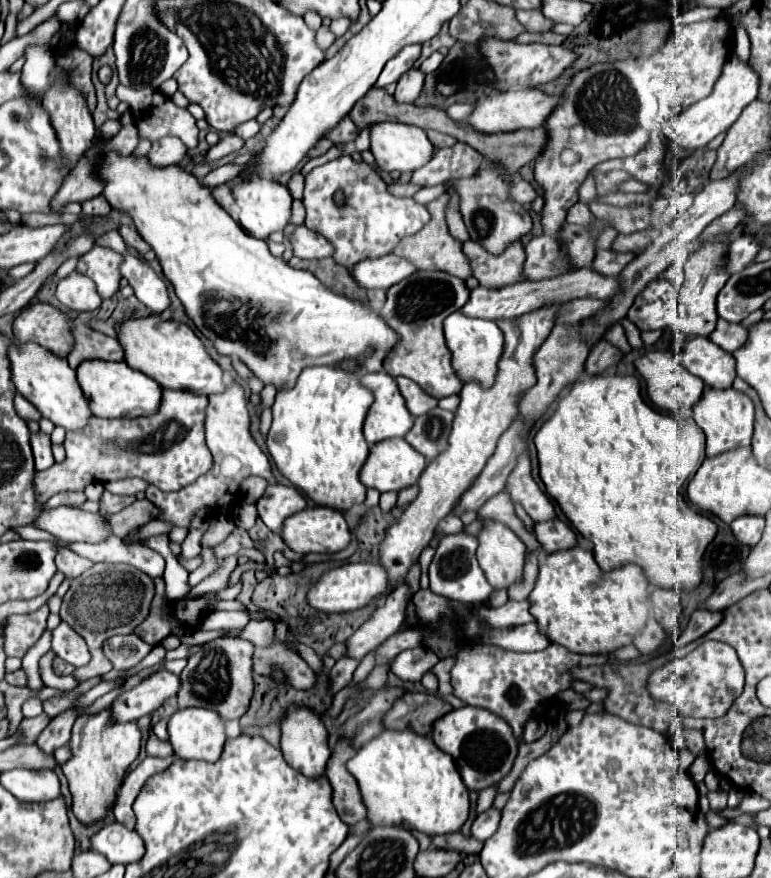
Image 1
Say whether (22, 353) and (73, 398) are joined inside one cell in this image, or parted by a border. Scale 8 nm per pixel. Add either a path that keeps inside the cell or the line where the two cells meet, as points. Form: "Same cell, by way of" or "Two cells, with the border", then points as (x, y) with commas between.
Same cell, by way of (47, 389)

